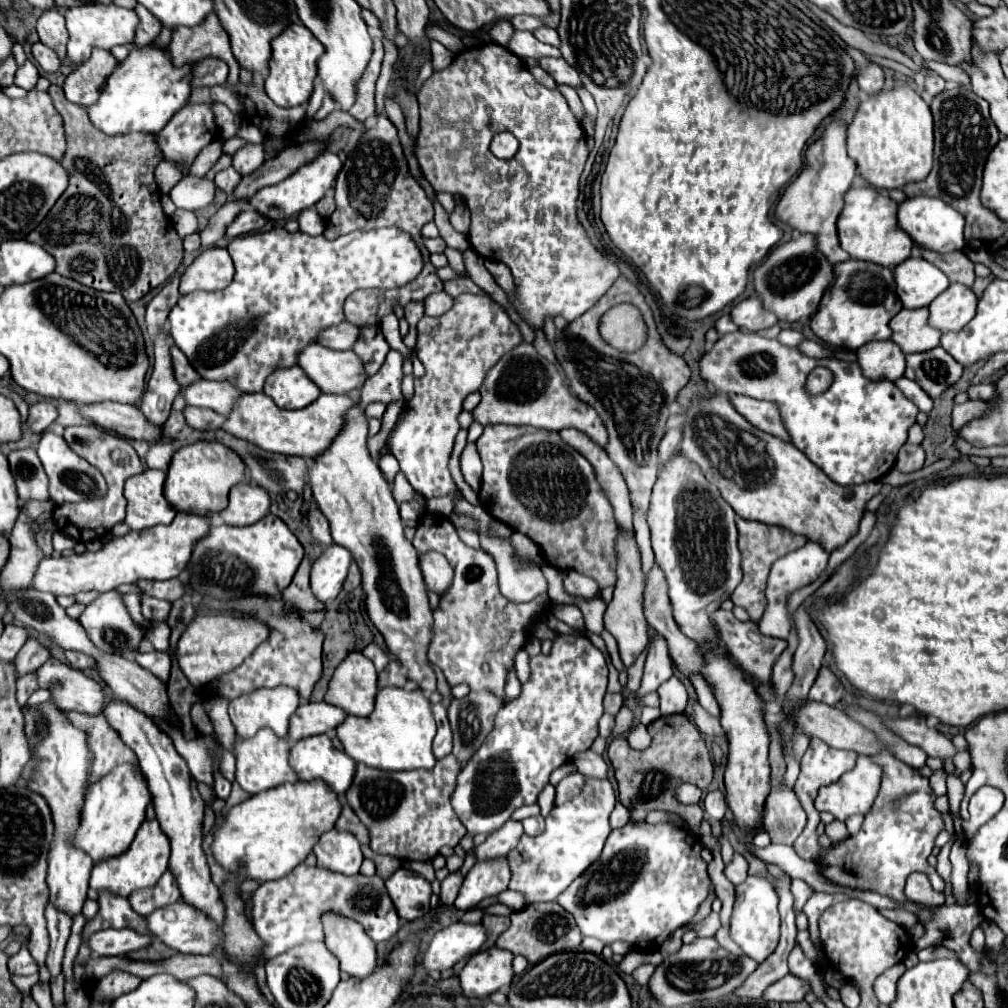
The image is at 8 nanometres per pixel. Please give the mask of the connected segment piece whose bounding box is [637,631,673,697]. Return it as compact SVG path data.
M653 631L653 641L649 643L645 673L643 673L643 681L641 681L641 689L637 691L637 697L645 695L649 691L655 691L671 675L673 675L673 667L671 667L671 659L669 659L669 653L667 653L665 639L659 633Z

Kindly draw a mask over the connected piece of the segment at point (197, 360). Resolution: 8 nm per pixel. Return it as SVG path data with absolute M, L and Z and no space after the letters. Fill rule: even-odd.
M277 227L277 229L265 231L265 233L235 237L235 239L229 241L227 251L229 251L229 255L231 255L231 259L235 263L235 277L233 277L233 281L225 289L221 289L221 291L213 291L213 293L193 291L193 293L183 295L177 301L175 309L169 313L169 335L171 335L173 343L187 355L189 363L197 369L197 373L203 379L233 381L235 383L237 377L239 377L239 389L243 393L259 393L259 391L263 391L263 383L265 383L267 375L271 375L275 369L297 365L297 353L301 353L301 349L305 349L305 345L315 343L317 341L317 333L321 333L321 329L327 329L327 325L337 325L337 323L343 321L343 301L355 289L371 289L371 287L375 287L375 289L397 289L401 285L407 285L409 281L413 281L421 273L421 269L423 269L423 257L421 257L415 241L411 237L407 237L407 233L403 229L397 229L397 227L381 227L381 229L373 229L373 231L353 231L353 233L337 237L335 241L329 241L323 235L311 237L311 235L305 235L301 231L289 233L283 227Z

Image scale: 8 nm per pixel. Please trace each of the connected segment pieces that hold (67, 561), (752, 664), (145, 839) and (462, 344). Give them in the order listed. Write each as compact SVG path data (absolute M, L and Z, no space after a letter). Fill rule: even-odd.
M177 513L177 517L169 523L169 525L155 525L153 529L141 529L141 531L131 531L123 537L113 537L109 539L99 551L85 551L81 555L73 553L71 557L45 557L33 577L33 589L37 591L49 591L55 597L57 595L75 595L81 591L97 591L97 593L105 593L111 589L117 589L123 583L137 583L139 579L147 579L147 581L167 581L177 577L185 565L191 559L191 551L193 545L205 537L209 533L209 517L201 517L201 515L191 515L191 513Z
M717 609L717 613L713 613L713 627L717 629L717 637L727 647L729 655L739 663L739 667L743 671L747 671L753 679L757 679L761 683L767 683L771 679L771 669L773 669L777 657L787 647L787 641L785 639L765 637L757 629L757 623L753 623L753 621L745 621L743 623L743 621L735 619L735 615L731 611L725 611L725 609Z
M157 819L143 821L131 847L121 857L113 857L113 861L101 861L101 865L93 867L89 885L93 889L109 889L115 895L129 897L135 889L153 887L159 881L159 877L165 873L167 865L169 865L169 839L161 831Z
M463 293L455 297L455 305L441 317L423 317L417 323L417 357L425 367L425 377L415 379L415 395L409 401L409 411L405 411L403 423L397 425L395 433L391 435L391 451L397 457L401 471L405 473L407 481L413 485L415 491L423 493L425 499L447 495L455 489L455 481L447 469L447 461L453 449L455 435L459 431L457 415L461 413L463 399L477 391L485 379L485 373L513 347L521 343L521 333L517 325L509 319L507 311L495 303L487 295L469 295Z

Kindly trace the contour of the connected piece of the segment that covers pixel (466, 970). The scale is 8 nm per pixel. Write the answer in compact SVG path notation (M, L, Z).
M491 947L475 953L459 973L465 997L489 997L513 981L513 953Z

